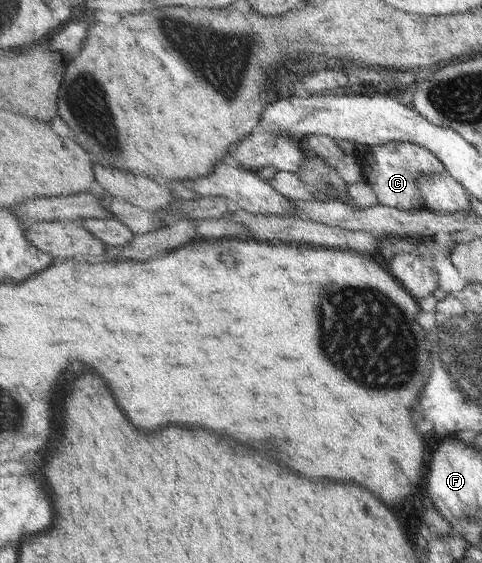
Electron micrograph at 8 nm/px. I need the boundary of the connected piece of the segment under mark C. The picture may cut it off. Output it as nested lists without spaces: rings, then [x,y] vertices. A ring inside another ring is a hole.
[[[390,142],[386,145],[366,146],[368,154],[363,156],[355,151],[363,163],[367,181],[378,199],[378,203],[402,211],[429,209],[419,188],[419,180],[423,176],[442,174],[447,171],[445,165],[432,151],[412,142]]]

